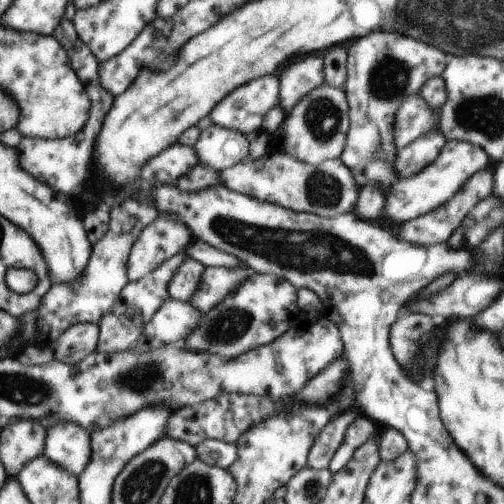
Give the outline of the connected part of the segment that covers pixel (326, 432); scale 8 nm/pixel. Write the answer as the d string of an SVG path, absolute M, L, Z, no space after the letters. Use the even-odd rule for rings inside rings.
M346 412L346 414L333 416L330 422L322 428L320 434L316 437L316 442L310 448L307 466L316 468L316 470L327 468L334 458L334 454L336 454L336 449L340 448L342 440L344 440L344 432L346 432L348 424L361 414L362 412L356 412L356 414Z

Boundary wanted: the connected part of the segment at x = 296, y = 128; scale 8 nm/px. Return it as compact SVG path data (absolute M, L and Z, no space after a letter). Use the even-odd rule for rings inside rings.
M326 83L314 88L310 94L292 108L284 117L275 136L271 137L273 151L283 151L306 164L320 166L327 160L340 158L350 130L350 108L344 89L334 88Z

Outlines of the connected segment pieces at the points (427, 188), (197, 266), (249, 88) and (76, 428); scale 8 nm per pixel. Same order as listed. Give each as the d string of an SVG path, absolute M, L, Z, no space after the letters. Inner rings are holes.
M451 140L446 141L440 156L430 166L418 172L412 178L397 178L392 184L388 196L385 198L384 214L386 220L400 225L403 222L426 216L436 206L448 202L460 188L468 182L480 168L488 167L492 163L489 154L479 146L469 142Z
M188 258L187 262L180 267L169 287L171 297L174 300L190 302L190 299L199 291L199 286L203 282L203 274L206 270L207 268L200 264L200 261Z
M278 74L252 80L227 96L212 110L210 118L214 125L220 125L246 136L262 133L266 114L279 105L280 78Z
M60 422L47 430L47 443L44 444L47 459L74 476L82 475L91 464L91 435L87 429L74 422Z

